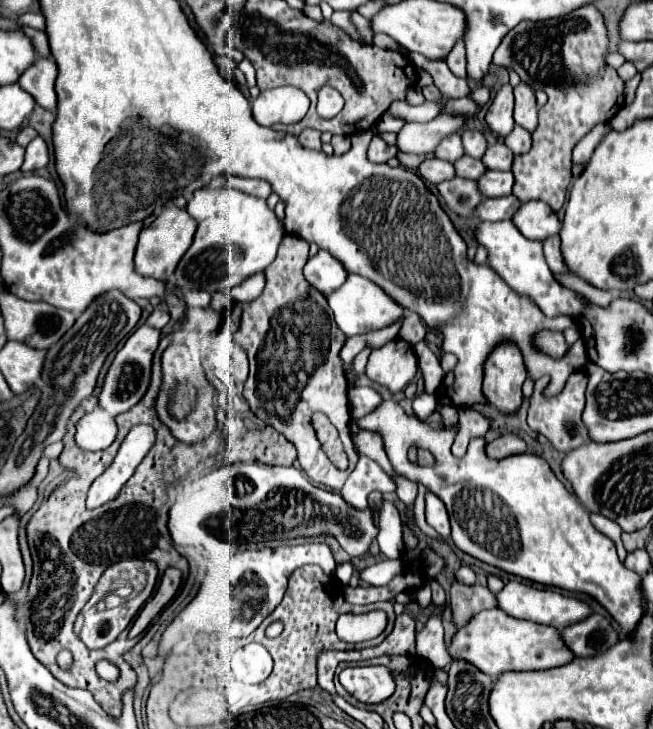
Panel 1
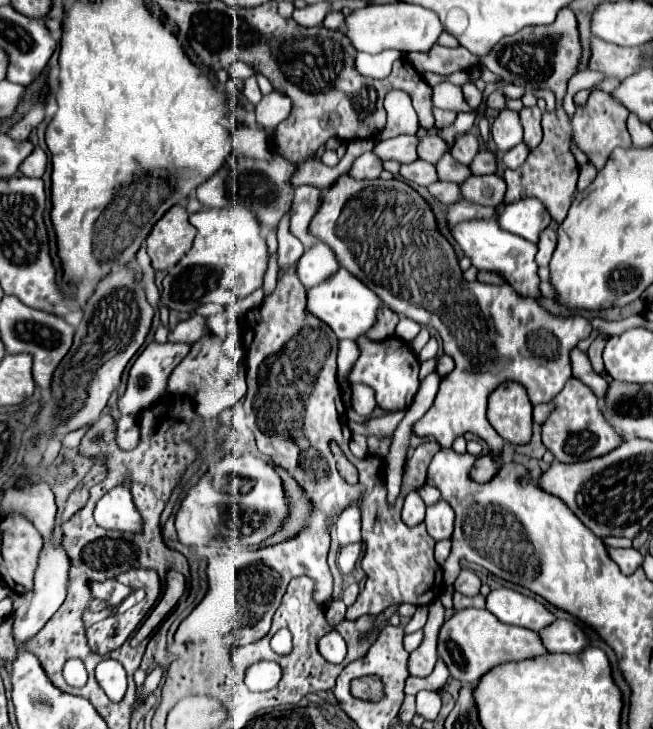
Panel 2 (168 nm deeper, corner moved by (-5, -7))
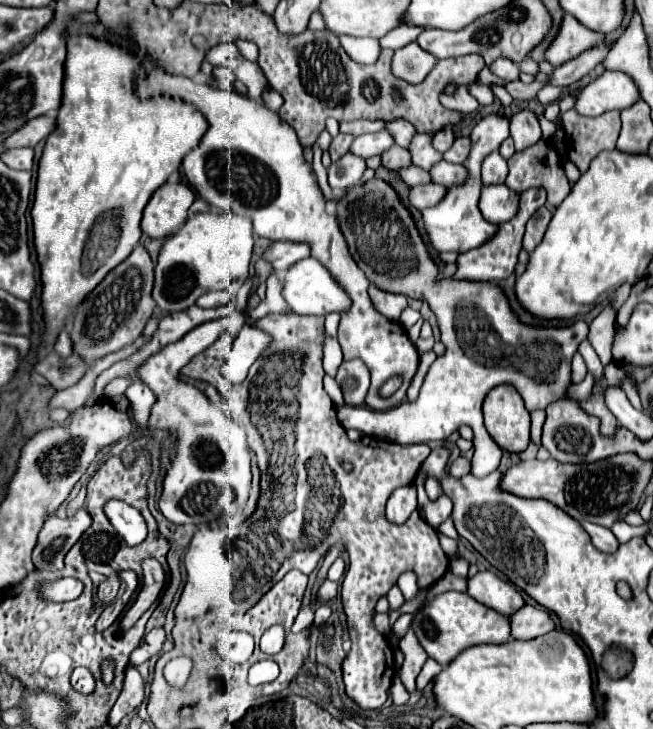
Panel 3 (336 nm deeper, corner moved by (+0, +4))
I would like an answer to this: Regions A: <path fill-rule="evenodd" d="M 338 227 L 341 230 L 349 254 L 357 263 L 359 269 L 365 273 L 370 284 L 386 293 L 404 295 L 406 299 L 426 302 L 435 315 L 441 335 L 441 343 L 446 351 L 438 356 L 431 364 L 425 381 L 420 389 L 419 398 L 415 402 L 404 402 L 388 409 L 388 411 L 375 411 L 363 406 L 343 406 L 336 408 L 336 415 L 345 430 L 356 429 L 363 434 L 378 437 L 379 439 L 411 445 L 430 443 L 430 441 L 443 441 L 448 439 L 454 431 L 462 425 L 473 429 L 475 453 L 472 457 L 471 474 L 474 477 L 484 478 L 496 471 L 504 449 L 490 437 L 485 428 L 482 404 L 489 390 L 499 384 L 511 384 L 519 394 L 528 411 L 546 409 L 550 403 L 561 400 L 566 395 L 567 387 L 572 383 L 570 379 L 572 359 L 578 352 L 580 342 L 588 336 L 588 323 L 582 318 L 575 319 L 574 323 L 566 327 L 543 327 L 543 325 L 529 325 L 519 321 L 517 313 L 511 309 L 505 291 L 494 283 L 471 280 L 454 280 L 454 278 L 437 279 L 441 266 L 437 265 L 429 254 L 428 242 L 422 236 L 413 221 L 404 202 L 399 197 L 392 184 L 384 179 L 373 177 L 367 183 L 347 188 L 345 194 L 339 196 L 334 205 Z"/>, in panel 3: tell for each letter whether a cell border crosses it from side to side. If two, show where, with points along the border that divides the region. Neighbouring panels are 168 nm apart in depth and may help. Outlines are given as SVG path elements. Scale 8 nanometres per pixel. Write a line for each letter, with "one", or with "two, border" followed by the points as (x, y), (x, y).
A: one

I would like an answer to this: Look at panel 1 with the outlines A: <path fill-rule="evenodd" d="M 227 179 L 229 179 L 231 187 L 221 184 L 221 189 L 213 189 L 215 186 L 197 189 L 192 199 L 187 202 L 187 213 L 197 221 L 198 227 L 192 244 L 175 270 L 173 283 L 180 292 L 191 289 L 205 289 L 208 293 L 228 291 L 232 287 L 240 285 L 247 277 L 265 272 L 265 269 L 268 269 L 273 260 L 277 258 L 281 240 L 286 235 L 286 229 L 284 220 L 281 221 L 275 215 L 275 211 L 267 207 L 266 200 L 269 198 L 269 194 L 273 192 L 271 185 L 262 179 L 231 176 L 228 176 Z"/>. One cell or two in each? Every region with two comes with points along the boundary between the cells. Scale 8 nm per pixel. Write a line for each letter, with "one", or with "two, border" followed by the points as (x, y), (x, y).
A: two, border (231, 187), (233, 186), (248, 194), (266, 199)

